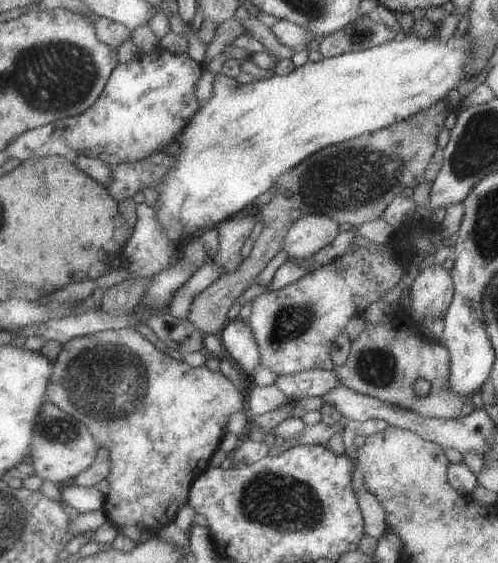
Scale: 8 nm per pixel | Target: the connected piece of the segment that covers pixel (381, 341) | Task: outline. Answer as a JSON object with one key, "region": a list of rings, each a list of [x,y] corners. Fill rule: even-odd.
{"region":[[[405,311],[391,316],[390,320],[384,324],[367,323],[365,330],[351,342],[349,352],[347,362],[343,366],[336,366],[333,370],[340,384],[354,392],[377,398],[415,413],[419,412],[418,414],[423,417],[437,416],[439,419],[457,419],[468,416],[476,410],[471,397],[464,398],[450,390],[448,384],[450,357],[446,346],[425,336],[413,320],[412,315],[408,315]],[[419,378],[431,383],[431,390],[424,397],[416,396],[413,391],[413,384]]]}

